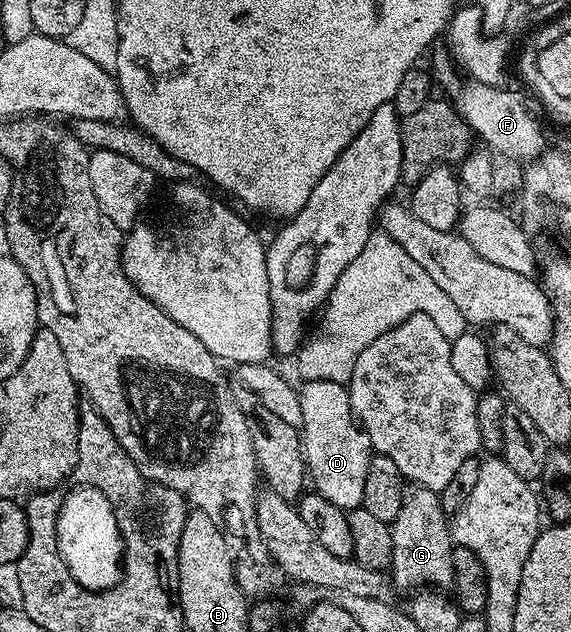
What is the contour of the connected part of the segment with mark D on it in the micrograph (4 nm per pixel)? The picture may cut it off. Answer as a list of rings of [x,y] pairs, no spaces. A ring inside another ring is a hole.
[[[311,381],[300,384],[297,396],[303,421],[299,428],[305,449],[308,478],[324,502],[348,513],[360,507],[363,485],[367,482],[367,465],[371,448],[365,430],[353,415],[346,384],[335,381]]]

